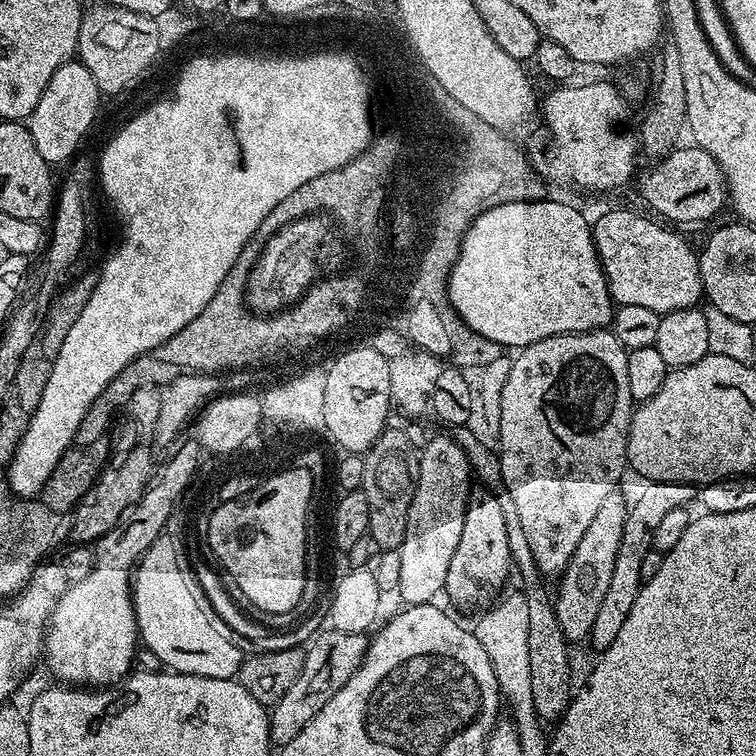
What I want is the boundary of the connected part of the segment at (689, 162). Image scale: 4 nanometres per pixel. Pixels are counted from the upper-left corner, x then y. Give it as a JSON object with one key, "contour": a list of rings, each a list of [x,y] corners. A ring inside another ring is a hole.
{"contour":[[[695,146],[675,149],[662,160],[657,161],[652,170],[640,178],[640,192],[647,204],[660,215],[686,224],[708,220],[716,215],[727,197],[727,184],[717,160]]]}

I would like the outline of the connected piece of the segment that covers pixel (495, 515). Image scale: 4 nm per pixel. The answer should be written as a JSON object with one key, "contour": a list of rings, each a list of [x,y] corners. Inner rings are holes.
{"contour":[[[473,487],[465,506],[462,536],[454,549],[454,558],[450,561],[443,589],[454,603],[480,610],[491,605],[501,595],[500,587],[513,567],[508,541],[509,527],[510,520],[504,517],[504,508],[499,498],[484,488]]]}

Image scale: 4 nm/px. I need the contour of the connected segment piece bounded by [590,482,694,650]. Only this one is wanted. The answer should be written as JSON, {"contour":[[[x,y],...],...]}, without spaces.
{"contour":[[[648,482],[645,488],[636,496],[636,501],[631,501],[626,527],[622,530],[622,543],[618,546],[618,559],[614,562],[614,574],[610,578],[610,586],[606,589],[606,595],[594,617],[594,626],[590,637],[590,644],[597,650],[603,650],[618,638],[618,632],[622,630],[630,609],[634,607],[634,598],[638,598],[640,585],[642,583],[642,562],[646,554],[653,551],[654,537],[658,522],[670,514],[670,510],[688,508],[691,500],[694,500],[694,488],[691,484],[679,484],[678,482]]]}

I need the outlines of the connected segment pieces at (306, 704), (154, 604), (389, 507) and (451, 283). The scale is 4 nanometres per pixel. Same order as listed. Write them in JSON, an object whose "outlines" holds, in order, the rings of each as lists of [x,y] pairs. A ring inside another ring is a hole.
{"outlines":[[[[334,627],[321,630],[312,637],[304,654],[302,674],[298,674],[294,686],[290,686],[290,690],[286,690],[286,694],[271,705],[268,725],[273,745],[289,744],[298,738],[298,734],[302,734],[302,726],[306,726],[306,722],[310,722],[314,714],[318,714],[318,710],[322,710],[322,706],[326,706],[326,702],[330,702],[330,698],[346,686],[346,682],[350,682],[354,670],[358,670],[368,652],[369,643],[367,635],[342,633]]],[[[162,534],[140,557],[132,576],[132,608],[136,612],[136,630],[139,639],[161,660],[165,669],[182,674],[194,674],[202,678],[222,678],[231,680],[239,677],[240,665],[244,663],[245,653],[240,653],[241,645],[232,629],[227,628],[222,618],[210,606],[198,578],[188,571],[182,559],[182,548]]],[[[386,430],[363,453],[364,482],[362,491],[370,506],[368,535],[374,538],[377,549],[399,549],[406,535],[407,516],[414,498],[416,475],[419,474],[418,456],[404,437],[403,431]]],[[[550,198],[494,206],[477,217],[462,236],[460,256],[448,275],[447,294],[449,304],[466,326],[490,342],[512,348],[508,350],[527,348],[551,336],[607,329],[614,311],[590,220],[574,205]]]]}

